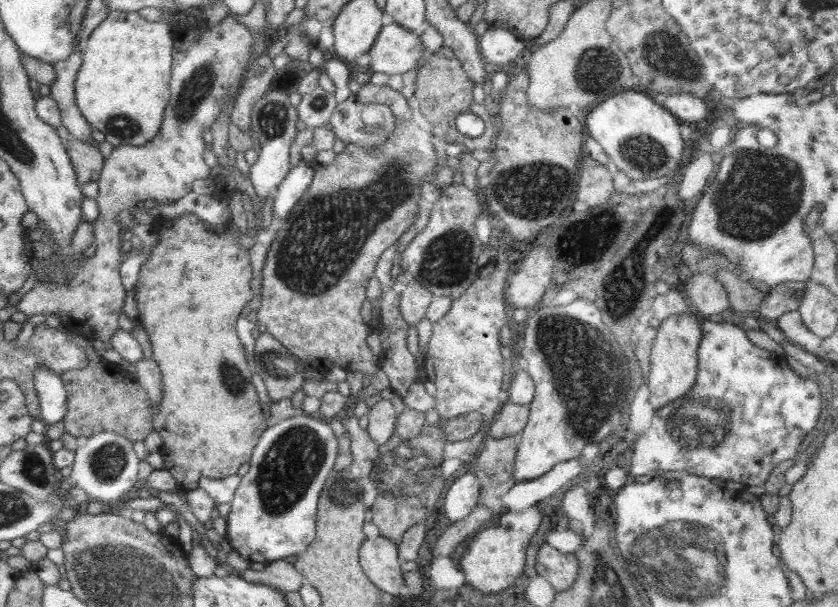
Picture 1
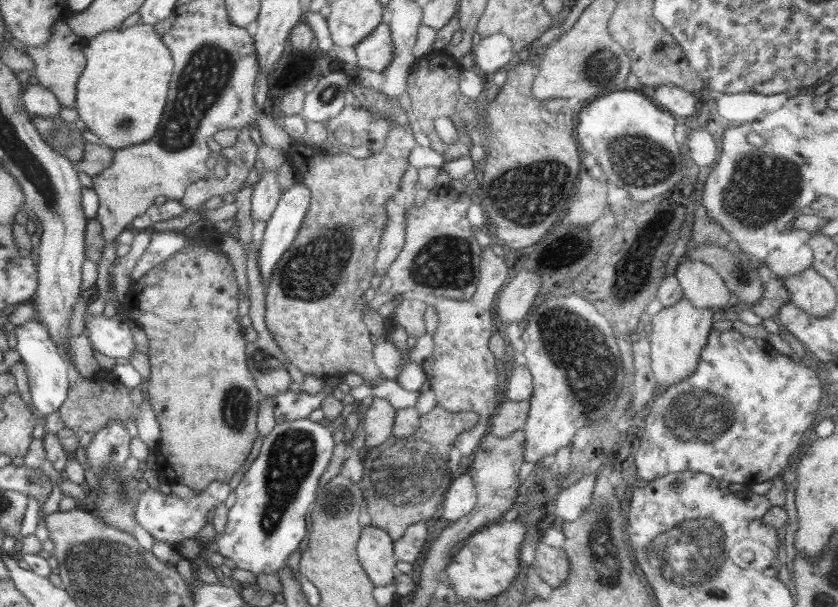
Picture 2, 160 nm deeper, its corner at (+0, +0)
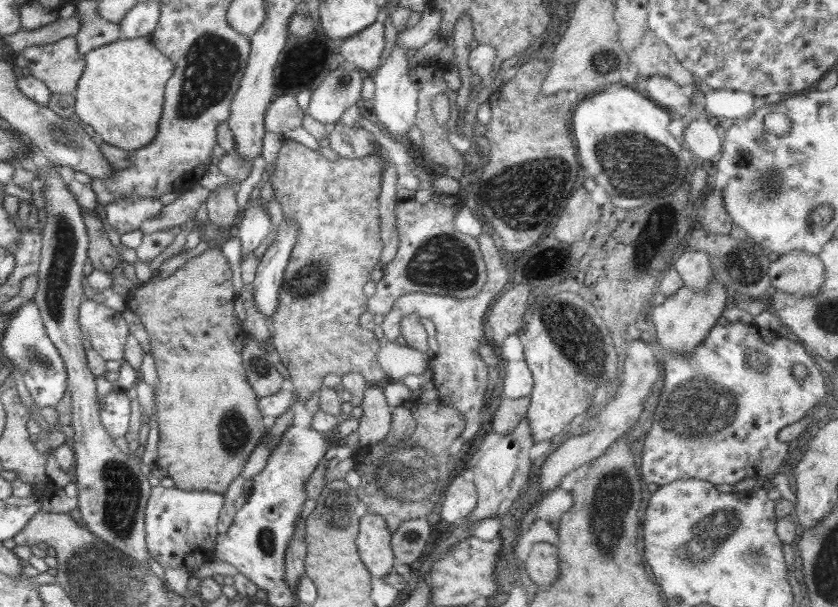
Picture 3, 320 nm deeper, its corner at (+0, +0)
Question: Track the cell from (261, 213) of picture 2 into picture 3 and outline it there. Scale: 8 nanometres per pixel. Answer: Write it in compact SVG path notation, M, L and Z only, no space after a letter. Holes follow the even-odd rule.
M249 203L242 215L238 216L238 223L234 228L234 233L241 242L243 257L258 248L260 242L270 232L271 226L268 210L260 203Z

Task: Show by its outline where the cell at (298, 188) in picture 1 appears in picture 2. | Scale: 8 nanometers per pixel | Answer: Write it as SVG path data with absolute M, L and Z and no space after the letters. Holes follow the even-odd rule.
M300 180L282 192L272 217L266 222L265 233L259 244L260 257L257 261L264 281L270 281L274 266L294 242L310 200L311 190Z

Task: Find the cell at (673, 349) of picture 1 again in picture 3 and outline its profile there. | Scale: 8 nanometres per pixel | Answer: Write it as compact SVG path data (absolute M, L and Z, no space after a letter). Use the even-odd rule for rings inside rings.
M716 279L704 292L694 292L683 285L678 292L666 297L662 304L654 306L649 311L653 318L651 330L664 351L683 355L702 344L712 326L722 316L727 303L726 296L724 286Z

